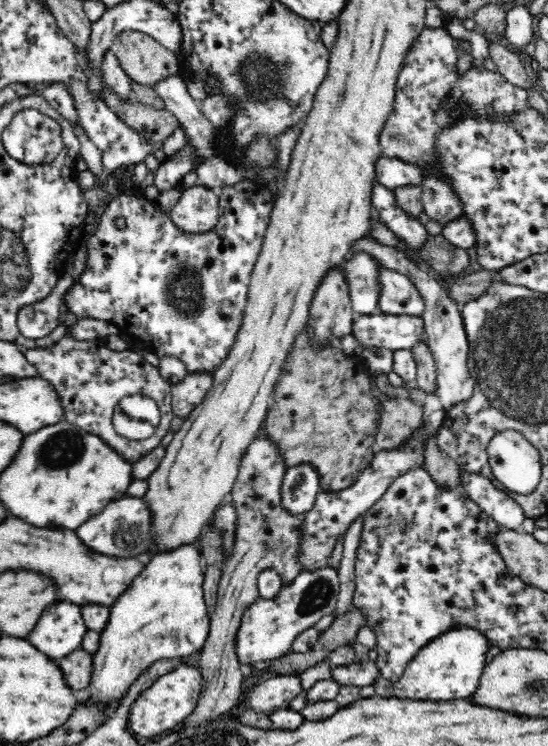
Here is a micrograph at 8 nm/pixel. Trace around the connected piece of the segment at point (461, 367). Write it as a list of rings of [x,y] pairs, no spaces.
[[[368,235],[353,242],[350,253],[356,254],[356,252],[365,252],[373,256],[381,266],[405,274],[416,285],[422,295],[425,310],[421,318],[424,321],[426,343],[436,363],[437,382],[434,394],[440,400],[443,410],[450,410],[459,402],[470,400],[476,386],[476,380],[473,377],[472,367],[468,362],[470,347],[468,337],[465,334],[461,306],[449,297],[447,290],[442,287],[440,281],[436,281],[430,274],[420,270],[414,261],[406,257],[406,253],[402,253],[402,251],[398,251],[390,245],[384,245],[378,239],[368,237]]]

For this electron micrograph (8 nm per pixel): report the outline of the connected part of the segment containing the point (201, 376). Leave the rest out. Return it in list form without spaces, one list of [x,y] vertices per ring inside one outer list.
[[[198,372],[186,375],[182,382],[172,384],[171,407],[176,416],[187,417],[200,402],[204,402],[213,384],[213,375]]]

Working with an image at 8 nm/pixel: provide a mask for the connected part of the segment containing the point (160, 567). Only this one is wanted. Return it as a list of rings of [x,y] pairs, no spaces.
[[[191,543],[185,546],[180,546],[178,549],[156,554],[146,560],[146,565],[142,569],[142,574],[138,574],[138,576],[130,583],[130,586],[128,586],[125,592],[113,602],[111,607],[109,607],[109,619],[100,633],[100,646],[98,648],[98,652],[93,655],[91,677],[89,680],[89,685],[87,686],[88,690],[90,690],[89,700],[91,700],[93,704],[103,706],[105,710],[110,710],[110,708],[112,708],[112,710],[110,710],[111,714],[114,709],[118,708],[118,706],[122,704],[122,698],[128,694],[128,690],[130,690],[130,686],[134,684],[134,680],[138,680],[138,678],[140,678],[140,676],[146,672],[146,669],[150,668],[150,666],[152,666],[152,664],[154,664],[157,660],[176,660],[177,658],[190,656],[191,654],[202,650],[204,644],[206,643],[210,622],[208,612],[206,610],[205,595],[203,590],[204,580],[205,569],[202,552],[200,551],[199,546],[196,546],[195,544]]]

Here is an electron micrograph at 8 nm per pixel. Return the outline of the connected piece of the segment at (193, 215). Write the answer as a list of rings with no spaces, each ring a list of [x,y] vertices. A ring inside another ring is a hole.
[[[195,184],[182,190],[169,216],[182,232],[199,235],[216,226],[218,214],[220,205],[215,190]]]

